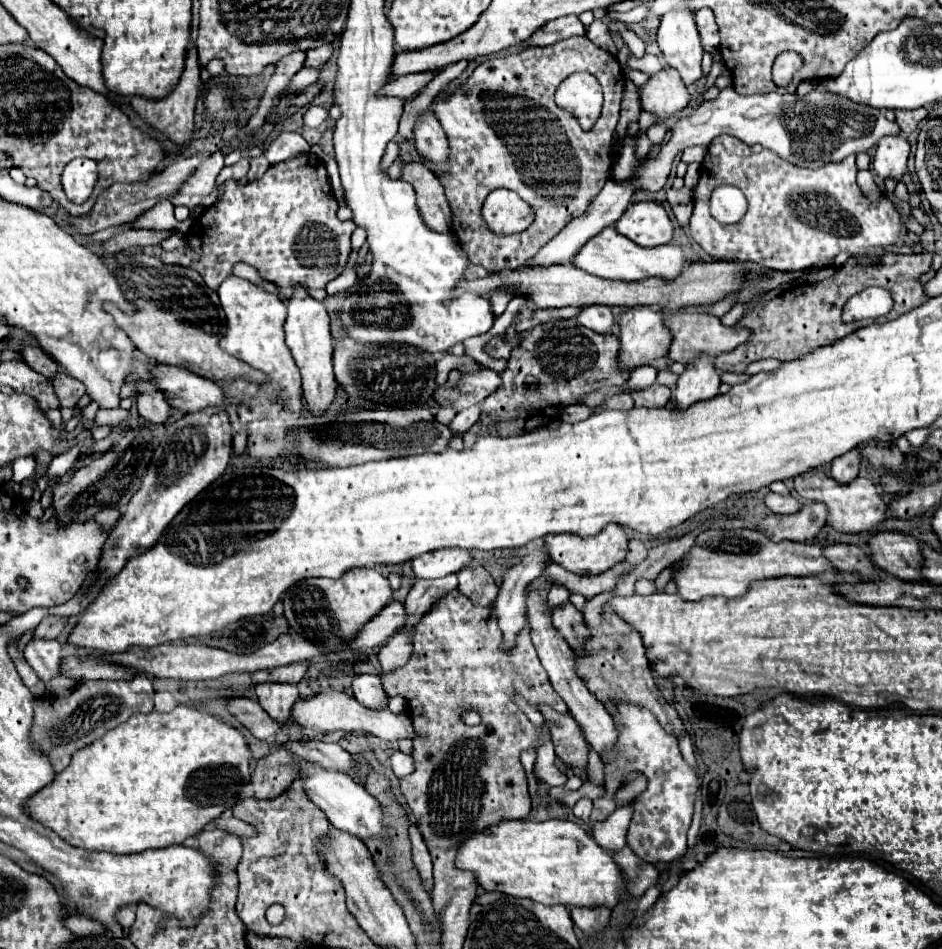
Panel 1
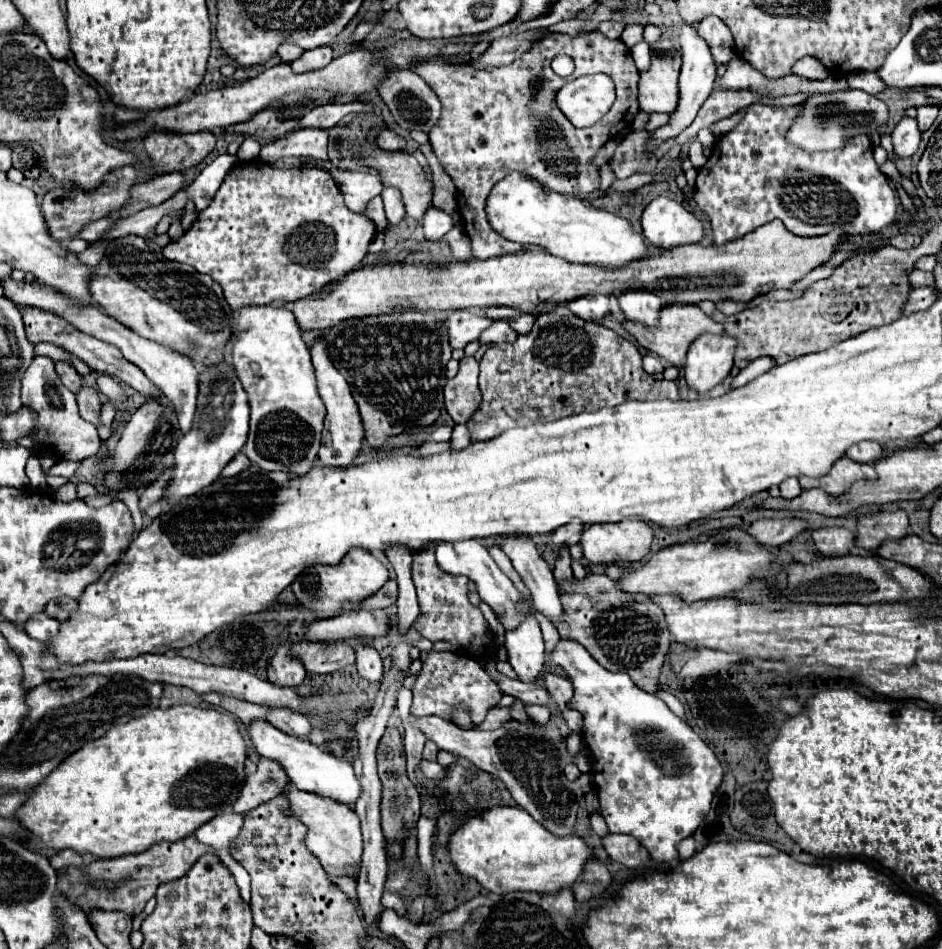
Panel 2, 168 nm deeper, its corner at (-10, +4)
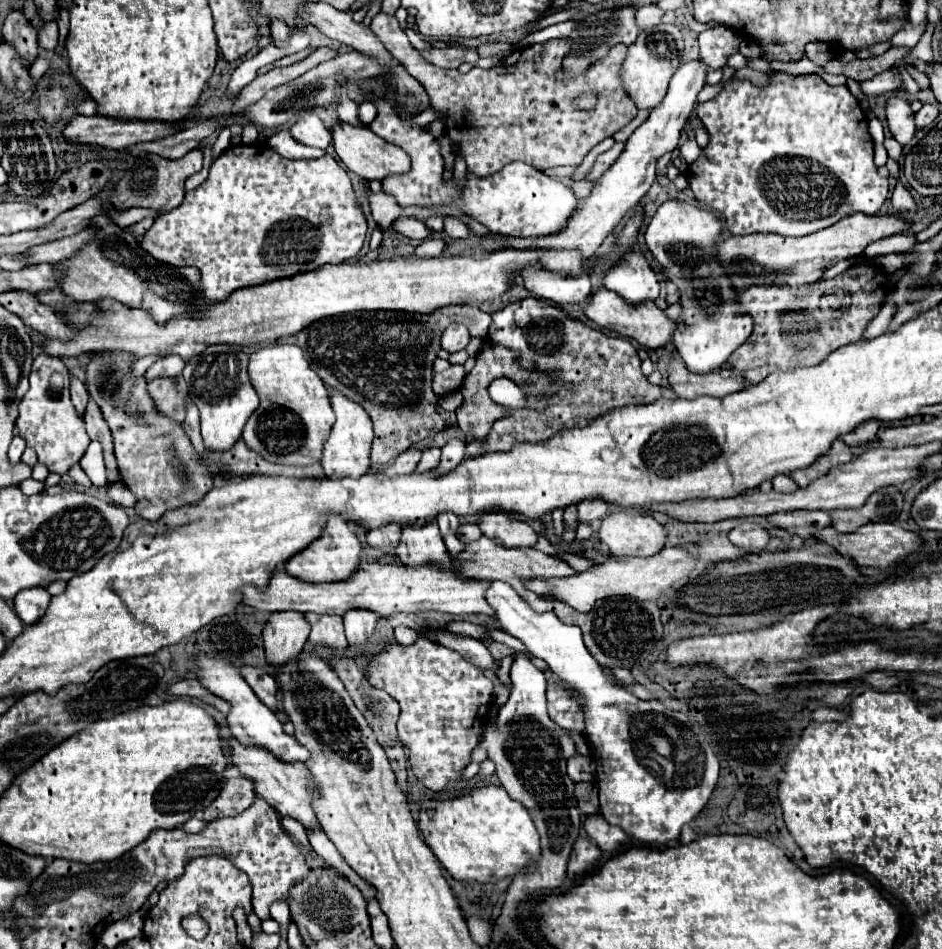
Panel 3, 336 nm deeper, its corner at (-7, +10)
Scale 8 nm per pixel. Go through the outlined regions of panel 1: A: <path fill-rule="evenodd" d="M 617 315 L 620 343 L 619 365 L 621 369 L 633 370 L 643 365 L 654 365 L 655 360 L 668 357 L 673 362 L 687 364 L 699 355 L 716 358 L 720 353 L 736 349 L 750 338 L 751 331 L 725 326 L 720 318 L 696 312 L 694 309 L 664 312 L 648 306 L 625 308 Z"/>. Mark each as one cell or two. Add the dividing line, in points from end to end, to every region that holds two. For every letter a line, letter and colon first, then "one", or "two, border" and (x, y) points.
A: two, border (664, 312), (661, 318), (671, 335), (666, 353), (667, 356)

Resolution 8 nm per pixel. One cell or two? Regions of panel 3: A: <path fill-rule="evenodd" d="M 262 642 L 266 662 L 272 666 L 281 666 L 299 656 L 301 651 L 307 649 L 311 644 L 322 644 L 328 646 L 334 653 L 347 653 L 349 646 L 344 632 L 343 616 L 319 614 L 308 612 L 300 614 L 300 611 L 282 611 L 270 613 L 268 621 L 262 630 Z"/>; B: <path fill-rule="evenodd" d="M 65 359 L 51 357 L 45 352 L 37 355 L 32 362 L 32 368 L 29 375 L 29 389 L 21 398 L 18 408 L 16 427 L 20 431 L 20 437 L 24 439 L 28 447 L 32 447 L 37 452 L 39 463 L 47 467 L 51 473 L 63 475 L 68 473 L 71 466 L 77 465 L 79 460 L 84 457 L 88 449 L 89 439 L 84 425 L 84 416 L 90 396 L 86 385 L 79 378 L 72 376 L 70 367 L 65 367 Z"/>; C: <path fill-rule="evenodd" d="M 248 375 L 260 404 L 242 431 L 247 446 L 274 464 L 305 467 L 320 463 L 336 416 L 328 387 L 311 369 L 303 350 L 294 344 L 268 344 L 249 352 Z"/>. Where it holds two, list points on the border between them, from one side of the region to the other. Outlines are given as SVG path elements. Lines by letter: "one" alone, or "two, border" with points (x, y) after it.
A: two, border (305, 614), (304, 616), (310, 624), (307, 637), (309, 643)
B: two, border (72, 376), (69, 386), (69, 398), (76, 412), (83, 418)
C: one

